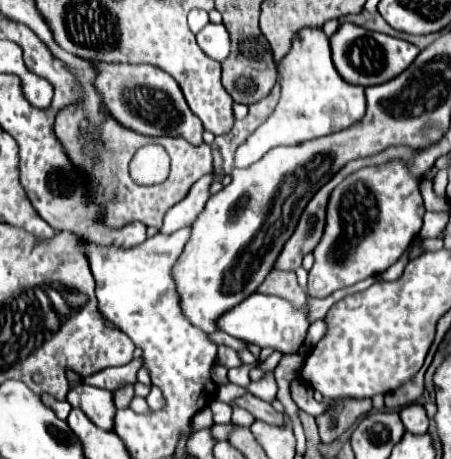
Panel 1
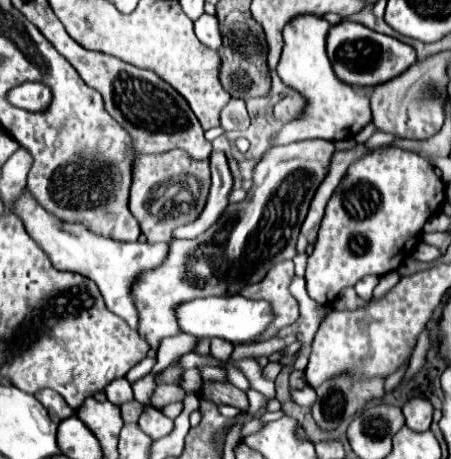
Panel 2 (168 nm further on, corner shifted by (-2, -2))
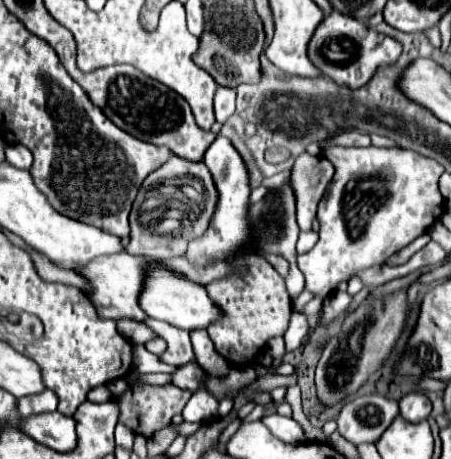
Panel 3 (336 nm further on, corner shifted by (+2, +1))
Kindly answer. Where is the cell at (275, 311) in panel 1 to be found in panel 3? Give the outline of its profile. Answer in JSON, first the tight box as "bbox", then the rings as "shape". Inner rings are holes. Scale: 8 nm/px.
{"bbox":[139,265,223,331],"shape":[[[157,265],[147,271],[147,277],[149,281],[145,281],[145,289],[143,289],[143,297],[139,299],[139,305],[143,305],[143,311],[149,317],[167,321],[173,327],[185,331],[197,331],[197,329],[207,329],[223,315],[221,307],[207,295],[207,289],[195,285],[193,281],[187,281],[187,277],[179,277],[179,273],[171,273],[169,269]]]}

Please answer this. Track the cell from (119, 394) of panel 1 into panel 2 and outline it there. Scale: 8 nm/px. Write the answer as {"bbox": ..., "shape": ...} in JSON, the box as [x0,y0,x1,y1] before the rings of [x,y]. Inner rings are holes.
{"bbox":[121,400,143,422],"shape":[[[131,400],[129,404],[121,406],[121,412],[123,412],[123,420],[125,422],[137,422],[141,412],[143,412],[143,404],[139,404],[137,400]]]}

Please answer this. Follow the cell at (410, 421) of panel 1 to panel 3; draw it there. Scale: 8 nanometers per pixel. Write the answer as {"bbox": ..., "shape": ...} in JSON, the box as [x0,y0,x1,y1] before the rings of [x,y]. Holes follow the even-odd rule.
{"bbox":[399,393,431,423],"shape":[[[407,393],[399,401],[399,409],[401,409],[401,417],[405,421],[419,423],[419,421],[425,421],[429,417],[431,401],[423,393]]]}

